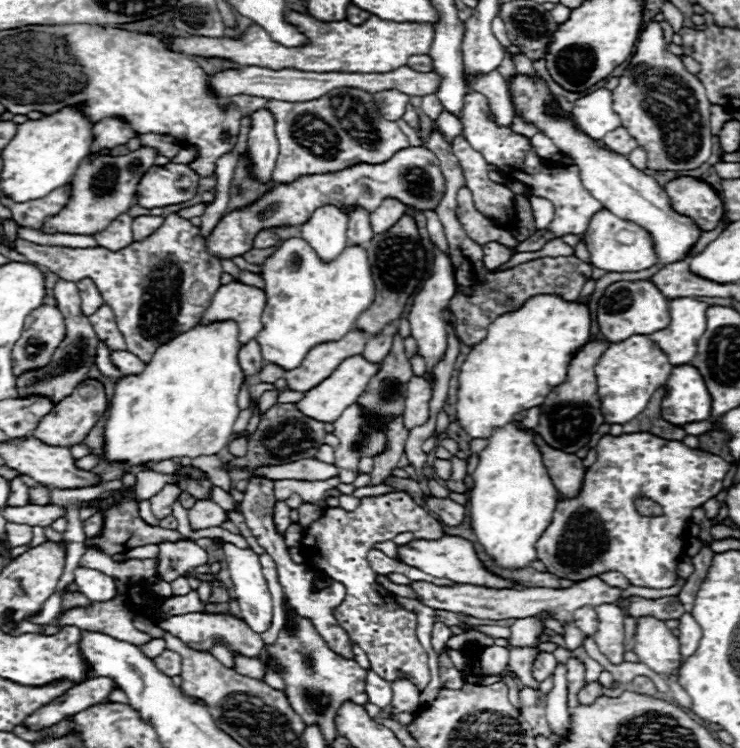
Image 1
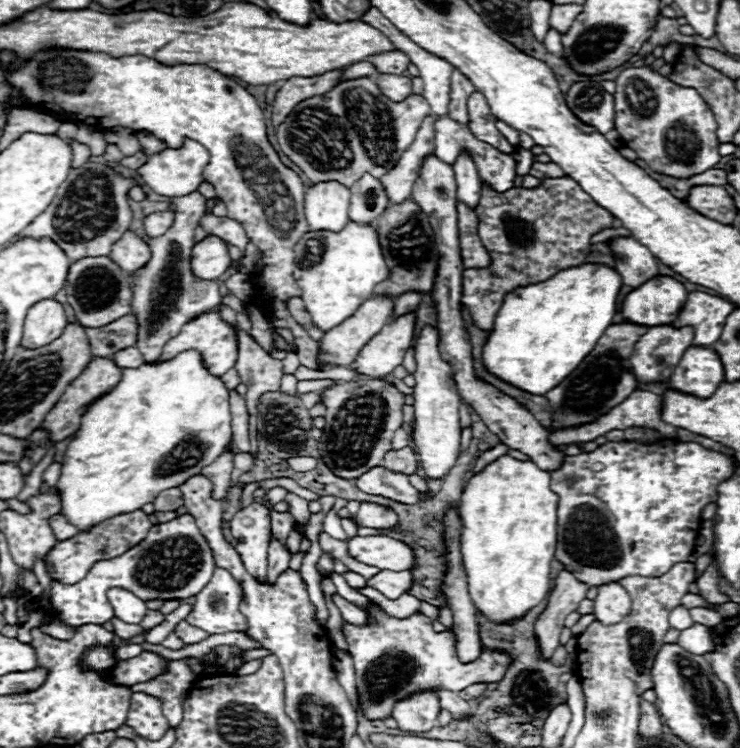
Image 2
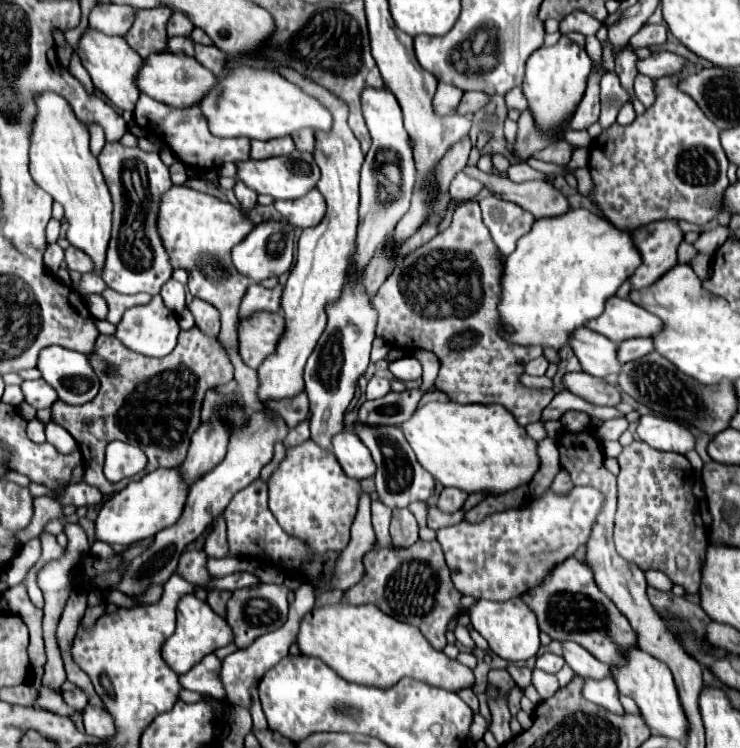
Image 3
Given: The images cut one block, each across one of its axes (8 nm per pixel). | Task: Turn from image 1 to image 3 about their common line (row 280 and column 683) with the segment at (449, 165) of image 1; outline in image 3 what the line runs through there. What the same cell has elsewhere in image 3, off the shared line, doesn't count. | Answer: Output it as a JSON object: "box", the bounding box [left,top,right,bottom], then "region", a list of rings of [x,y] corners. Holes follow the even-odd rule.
{"box":[614,440,708,594],"region":[[[640,440],[624,446],[618,462],[618,510],[614,522],[616,552],[624,560],[640,566],[640,570],[660,570],[674,584],[682,584],[688,594],[696,594],[700,588],[700,566],[708,546],[708,534],[700,512],[696,512],[690,462],[682,454],[660,452]]]}

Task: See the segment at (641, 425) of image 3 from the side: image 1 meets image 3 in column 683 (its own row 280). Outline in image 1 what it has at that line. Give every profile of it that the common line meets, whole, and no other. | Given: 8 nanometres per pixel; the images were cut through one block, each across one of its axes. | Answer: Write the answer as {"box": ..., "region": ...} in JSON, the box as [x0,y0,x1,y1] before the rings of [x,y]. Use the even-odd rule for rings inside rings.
{"box":[410,246,456,370],"region":[[[434,246],[434,264],[432,264],[432,274],[430,278],[422,284],[420,292],[414,296],[414,304],[410,310],[410,328],[412,328],[412,336],[418,344],[418,352],[424,356],[426,360],[426,368],[432,370],[432,366],[436,362],[440,362],[440,356],[444,356],[446,352],[446,320],[444,320],[444,310],[450,302],[450,298],[456,292],[456,284],[454,284],[454,276],[452,276],[452,264],[448,260],[448,256],[444,252]]]}

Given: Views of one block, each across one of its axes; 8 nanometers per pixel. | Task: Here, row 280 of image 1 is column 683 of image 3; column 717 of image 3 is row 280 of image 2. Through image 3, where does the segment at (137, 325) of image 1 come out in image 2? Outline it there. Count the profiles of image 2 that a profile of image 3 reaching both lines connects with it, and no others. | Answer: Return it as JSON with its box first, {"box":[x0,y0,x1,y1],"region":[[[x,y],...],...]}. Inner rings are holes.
{"box":[128,192,222,362],"region":[[[192,192],[188,196],[172,198],[176,210],[174,210],[174,224],[166,236],[158,236],[158,240],[148,242],[152,258],[142,266],[138,272],[128,274],[128,284],[132,288],[132,314],[138,324],[138,340],[136,348],[144,356],[146,362],[158,360],[162,356],[162,346],[178,336],[184,324],[188,324],[192,318],[200,316],[202,312],[218,306],[222,302],[222,296],[218,292],[218,282],[214,280],[202,280],[196,278],[190,260],[192,260],[192,248],[196,244],[194,230],[204,214],[206,200],[200,196],[200,192]]]}

